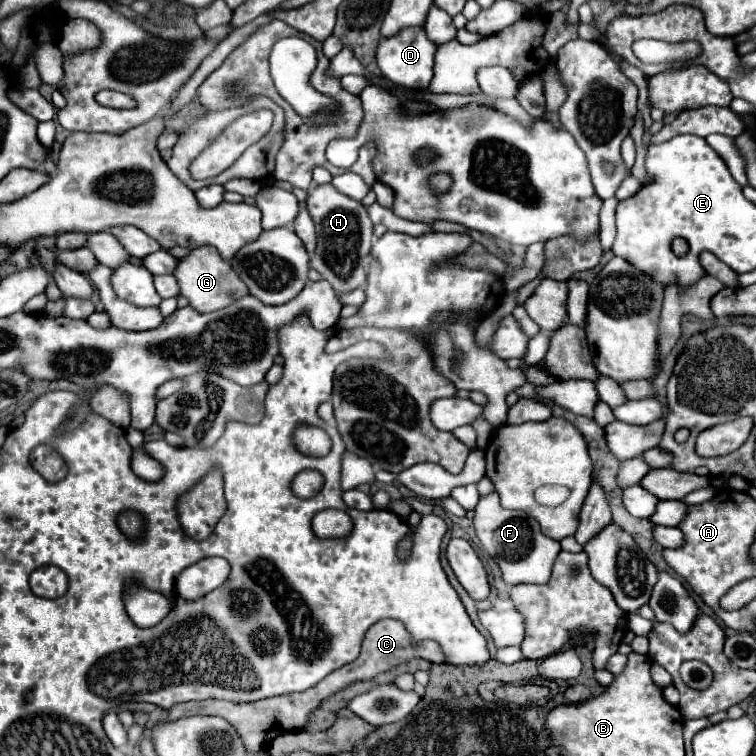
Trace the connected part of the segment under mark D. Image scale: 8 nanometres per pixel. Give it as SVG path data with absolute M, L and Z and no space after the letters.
M405 27L391 37L379 39L377 65L381 69L381 75L387 81L391 81L399 87L425 91L433 79L433 53L435 53L435 49L437 49L437 45L433 45L433 41L429 41L423 27Z

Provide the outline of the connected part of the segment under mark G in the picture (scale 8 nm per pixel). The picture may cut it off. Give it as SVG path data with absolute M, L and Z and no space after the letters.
M197 247L193 251L189 251L183 259L179 259L175 271L173 271L181 295L189 299L189 305L201 313L211 313L217 311L221 307L227 307L229 303L241 299L241 295L249 293L245 283L241 283L241 279L237 279L237 273L233 271L231 263L221 259L221 255L213 249L213 247Z

